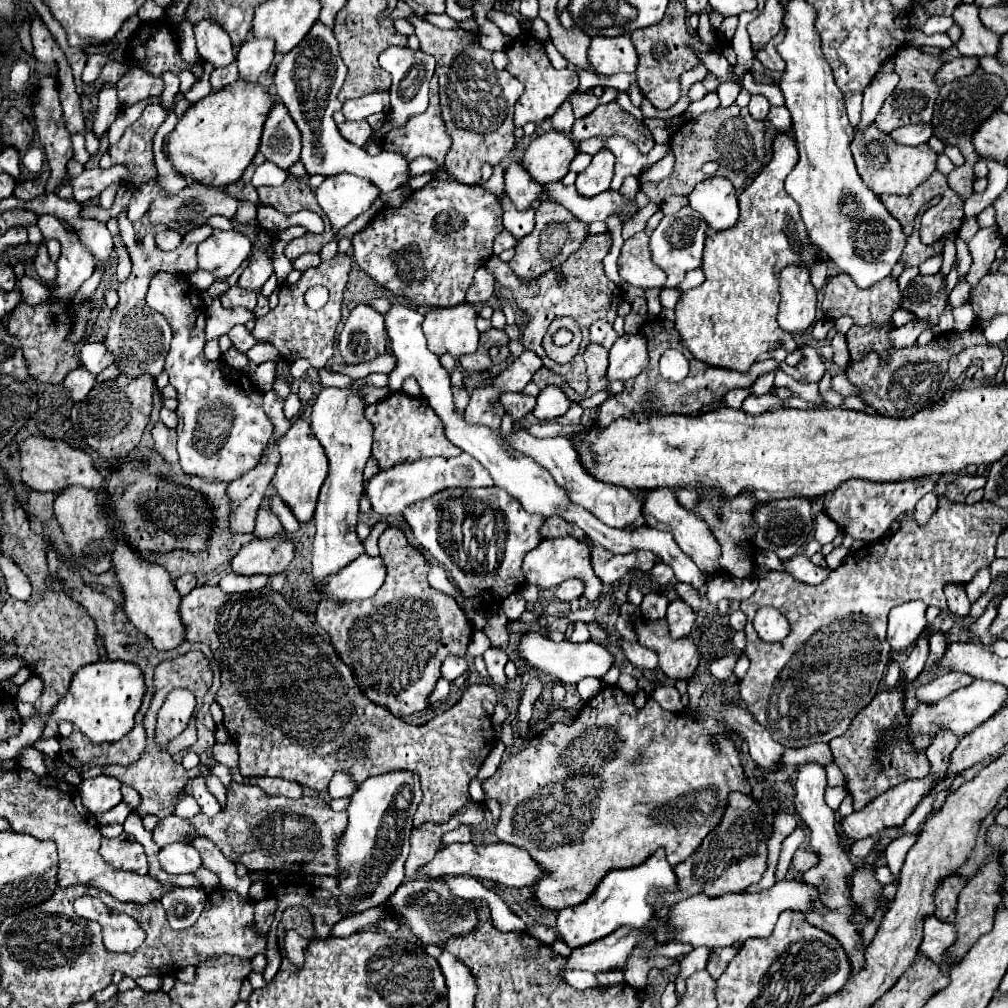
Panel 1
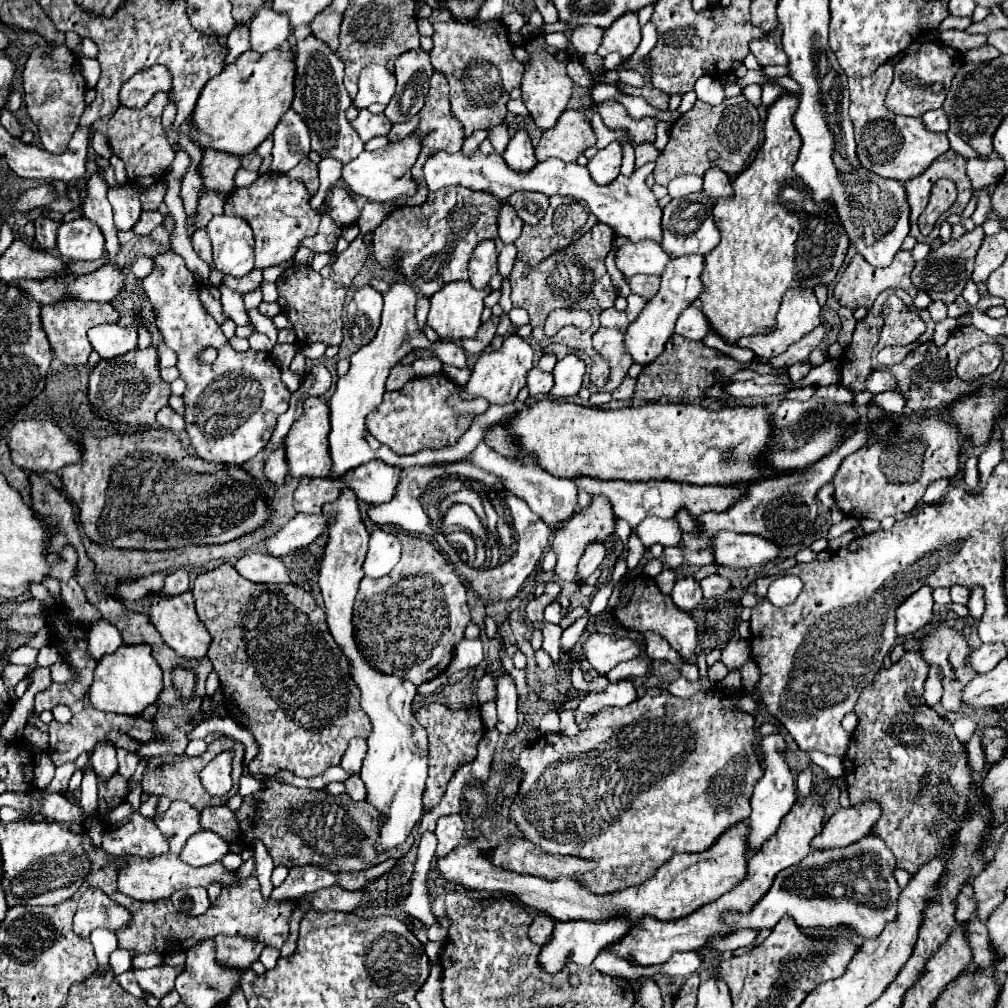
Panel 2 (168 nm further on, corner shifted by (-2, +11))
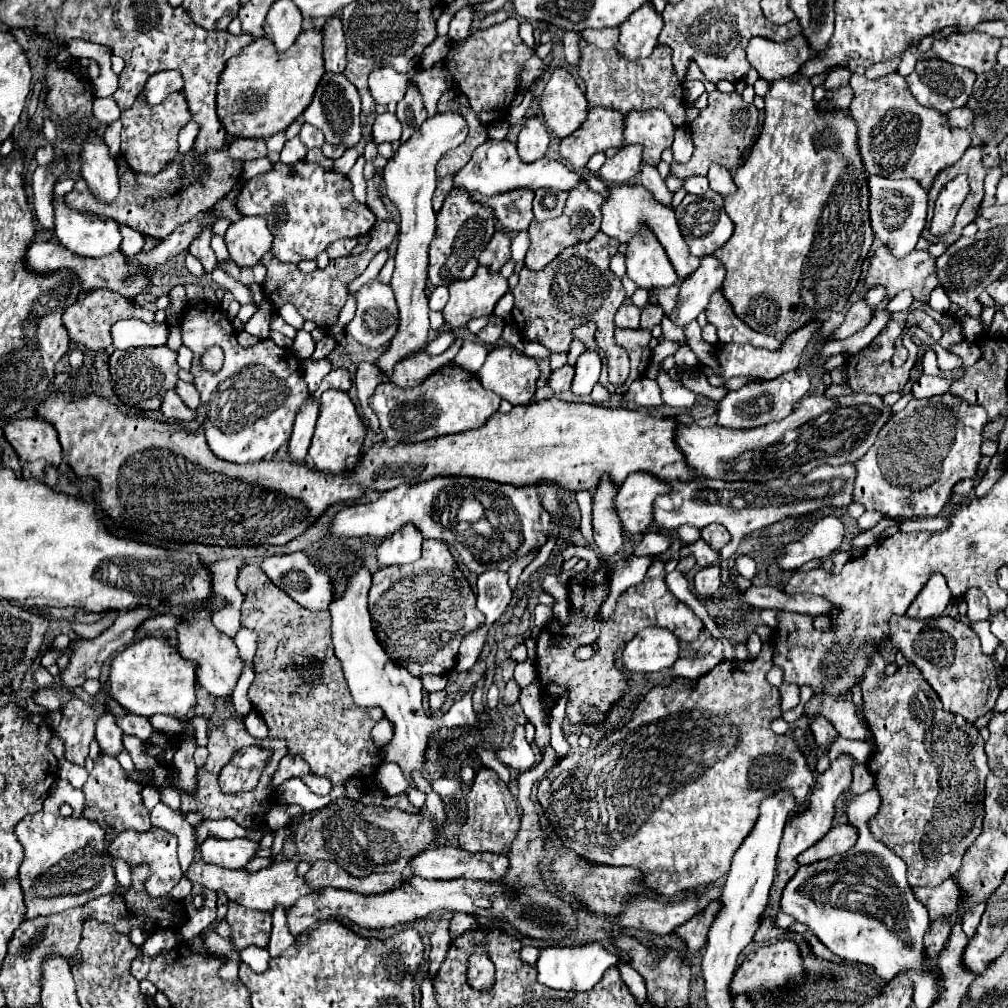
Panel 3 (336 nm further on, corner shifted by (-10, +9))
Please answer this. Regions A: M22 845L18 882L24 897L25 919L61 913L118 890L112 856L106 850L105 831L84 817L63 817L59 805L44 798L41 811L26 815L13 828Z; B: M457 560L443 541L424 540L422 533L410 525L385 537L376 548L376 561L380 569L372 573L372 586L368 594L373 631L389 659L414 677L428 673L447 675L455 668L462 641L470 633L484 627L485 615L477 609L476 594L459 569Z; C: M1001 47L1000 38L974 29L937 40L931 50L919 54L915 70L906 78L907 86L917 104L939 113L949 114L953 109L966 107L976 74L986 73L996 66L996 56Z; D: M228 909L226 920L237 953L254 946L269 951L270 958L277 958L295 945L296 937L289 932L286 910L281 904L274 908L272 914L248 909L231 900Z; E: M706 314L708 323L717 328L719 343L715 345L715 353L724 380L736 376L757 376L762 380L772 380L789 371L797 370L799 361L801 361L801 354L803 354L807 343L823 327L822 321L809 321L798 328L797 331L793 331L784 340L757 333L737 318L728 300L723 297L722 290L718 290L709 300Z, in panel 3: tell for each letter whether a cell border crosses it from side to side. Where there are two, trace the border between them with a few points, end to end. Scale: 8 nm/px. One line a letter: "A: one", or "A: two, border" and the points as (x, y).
A: one
B: two, border (423, 539), (421, 553), (416, 560), (407, 564), (382, 566), (380, 568)
C: two, border (918, 60), (940, 57), (969, 68), (975, 74)
D: two, border (272, 914), (271, 932), (266, 950)
E: two, border (782, 340), (780, 346), (775, 349), (741, 342), (719, 343)

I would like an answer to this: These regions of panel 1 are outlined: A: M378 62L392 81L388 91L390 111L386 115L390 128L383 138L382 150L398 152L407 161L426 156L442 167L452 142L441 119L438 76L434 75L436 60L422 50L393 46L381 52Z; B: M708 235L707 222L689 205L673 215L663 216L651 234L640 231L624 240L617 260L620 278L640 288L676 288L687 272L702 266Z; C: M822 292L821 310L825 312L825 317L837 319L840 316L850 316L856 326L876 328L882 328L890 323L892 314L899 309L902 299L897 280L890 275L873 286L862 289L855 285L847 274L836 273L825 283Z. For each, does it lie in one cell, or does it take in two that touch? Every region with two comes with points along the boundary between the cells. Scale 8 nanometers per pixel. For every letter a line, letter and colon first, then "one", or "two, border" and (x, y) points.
A: two, border (433, 74), (428, 83), (426, 109), (421, 113), (413, 114), (401, 126), (390, 126)
B: two, border (650, 234), (648, 242), (650, 258), (665, 275), (665, 281), (661, 287)
C: one

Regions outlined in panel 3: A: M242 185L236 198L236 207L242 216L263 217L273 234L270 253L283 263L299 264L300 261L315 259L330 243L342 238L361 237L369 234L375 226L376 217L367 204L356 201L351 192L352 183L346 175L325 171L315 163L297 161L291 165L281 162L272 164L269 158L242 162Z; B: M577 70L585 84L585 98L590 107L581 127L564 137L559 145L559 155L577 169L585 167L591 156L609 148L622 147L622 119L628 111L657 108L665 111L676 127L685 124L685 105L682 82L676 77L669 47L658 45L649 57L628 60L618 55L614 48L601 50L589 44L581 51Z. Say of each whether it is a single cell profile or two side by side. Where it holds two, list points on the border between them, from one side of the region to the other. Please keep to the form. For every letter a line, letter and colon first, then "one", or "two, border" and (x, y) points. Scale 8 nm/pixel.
A: two, border (273, 164), (266, 172), (257, 174), (243, 182)
B: two, border (590, 108), (598, 106), (611, 107), (623, 116)

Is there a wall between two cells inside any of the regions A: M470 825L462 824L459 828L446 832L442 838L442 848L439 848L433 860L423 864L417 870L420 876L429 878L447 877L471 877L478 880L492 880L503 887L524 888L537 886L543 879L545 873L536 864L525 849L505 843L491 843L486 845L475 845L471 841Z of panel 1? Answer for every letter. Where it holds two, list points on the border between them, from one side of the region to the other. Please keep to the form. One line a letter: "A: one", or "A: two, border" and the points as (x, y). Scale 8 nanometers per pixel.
A: two, border (470, 841), (455, 841), (442, 845)

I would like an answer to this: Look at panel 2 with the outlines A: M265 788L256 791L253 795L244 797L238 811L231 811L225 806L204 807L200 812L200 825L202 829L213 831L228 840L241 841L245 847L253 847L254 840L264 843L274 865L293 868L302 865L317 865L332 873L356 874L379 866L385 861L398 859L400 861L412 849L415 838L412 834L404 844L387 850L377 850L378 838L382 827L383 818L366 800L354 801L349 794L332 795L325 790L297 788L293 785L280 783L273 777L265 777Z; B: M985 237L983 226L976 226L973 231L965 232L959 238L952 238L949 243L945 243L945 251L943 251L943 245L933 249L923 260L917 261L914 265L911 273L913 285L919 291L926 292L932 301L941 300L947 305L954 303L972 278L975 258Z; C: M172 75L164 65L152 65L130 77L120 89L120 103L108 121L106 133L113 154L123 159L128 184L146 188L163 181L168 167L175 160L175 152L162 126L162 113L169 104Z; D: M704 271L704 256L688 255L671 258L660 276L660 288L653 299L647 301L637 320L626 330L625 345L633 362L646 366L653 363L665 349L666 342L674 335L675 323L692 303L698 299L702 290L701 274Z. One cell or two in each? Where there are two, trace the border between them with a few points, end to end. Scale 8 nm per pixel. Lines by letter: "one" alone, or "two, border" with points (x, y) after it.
A: two, border (236, 812), (236, 819), (240, 829), (238, 839)
B: one
C: two, border (167, 93), (163, 91), (157, 92), (141, 108), (121, 105)
D: one

